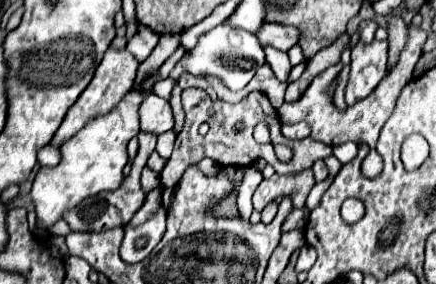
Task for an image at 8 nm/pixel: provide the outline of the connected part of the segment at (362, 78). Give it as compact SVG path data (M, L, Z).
M371 41L369 45L357 43L351 49L351 71L345 87L347 105L365 99L387 73L389 41Z

